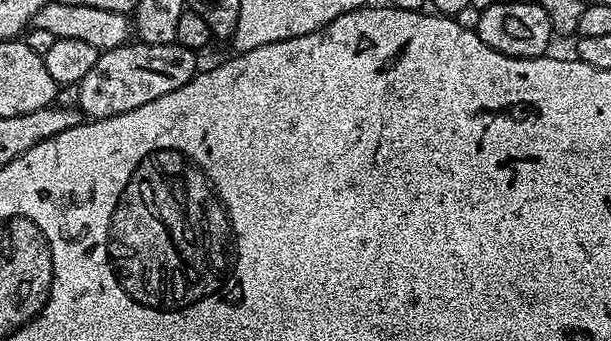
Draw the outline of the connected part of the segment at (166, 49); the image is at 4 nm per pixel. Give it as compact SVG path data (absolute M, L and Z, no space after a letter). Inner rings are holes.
M141 41L121 43L116 49L101 52L96 65L92 65L92 70L79 81L78 107L83 116L91 120L140 109L140 105L148 105L156 101L156 97L164 97L164 93L188 85L200 70L198 58L192 49L178 42L168 45L148 45Z

